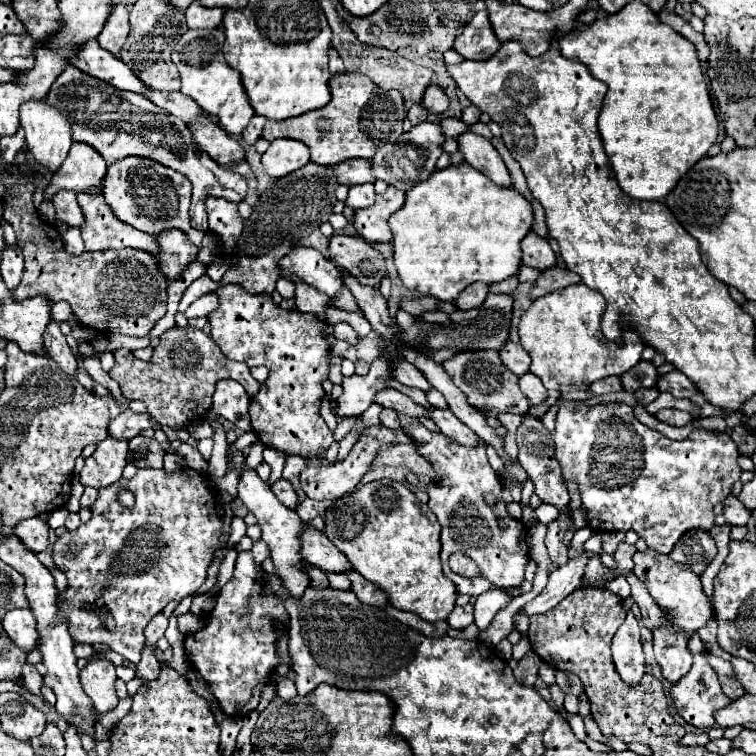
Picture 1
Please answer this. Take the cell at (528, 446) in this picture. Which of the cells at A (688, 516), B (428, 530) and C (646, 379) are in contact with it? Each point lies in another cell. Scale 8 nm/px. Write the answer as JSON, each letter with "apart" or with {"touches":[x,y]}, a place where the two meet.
{"A":{"touches":[556,458]},"B":"apart","C":"apart"}

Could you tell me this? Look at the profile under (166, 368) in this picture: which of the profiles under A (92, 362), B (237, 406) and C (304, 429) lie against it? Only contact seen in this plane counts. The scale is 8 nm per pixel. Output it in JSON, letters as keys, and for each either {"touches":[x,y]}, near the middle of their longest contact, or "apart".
{"A":{"touches":[118,385]},"B":{"touches":[225,378]},"C":{"touches":[223,353]}}

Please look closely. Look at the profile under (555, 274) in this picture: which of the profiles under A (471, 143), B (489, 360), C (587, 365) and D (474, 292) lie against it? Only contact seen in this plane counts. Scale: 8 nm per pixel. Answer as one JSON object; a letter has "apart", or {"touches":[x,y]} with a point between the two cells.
{"A":"apart","B":"apart","C":{"touches":[557,289]},"D":"apart"}

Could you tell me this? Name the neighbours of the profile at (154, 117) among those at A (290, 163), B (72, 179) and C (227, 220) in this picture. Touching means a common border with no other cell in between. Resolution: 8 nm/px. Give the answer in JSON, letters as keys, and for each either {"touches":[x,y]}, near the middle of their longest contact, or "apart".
{"A":"apart","B":{"touches":[94,149]},"C":{"touches":[220,197]}}

